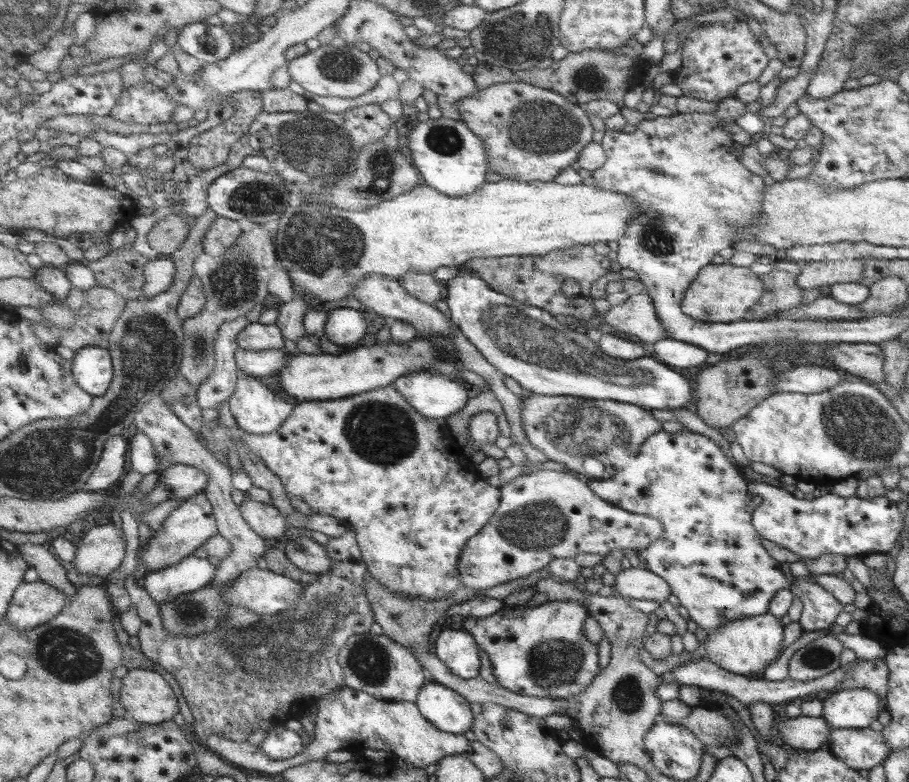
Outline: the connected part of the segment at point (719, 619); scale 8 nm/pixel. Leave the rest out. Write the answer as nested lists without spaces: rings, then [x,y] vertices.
[[[662,429],[642,444],[640,452],[633,460],[630,467],[618,471],[616,476],[610,478],[610,480],[592,478],[588,484],[589,487],[592,488],[594,495],[598,495],[602,499],[606,498],[605,502],[616,502],[616,506],[622,506],[627,511],[632,511],[634,514],[644,514],[652,518],[660,519],[664,525],[664,534],[645,549],[637,551],[640,560],[639,566],[653,571],[654,574],[661,575],[661,577],[669,583],[669,586],[672,587],[672,593],[674,596],[678,597],[680,604],[688,610],[689,618],[700,628],[708,632],[708,634],[714,632],[714,630],[718,630],[725,622],[736,621],[742,617],[753,617],[768,612],[769,606],[777,592],[782,589],[790,589],[795,583],[796,577],[792,580],[786,578],[786,574],[780,570],[780,562],[772,560],[770,554],[760,546],[760,534],[757,533],[757,529],[753,525],[753,520],[750,520],[750,514],[754,512],[754,504],[748,500],[746,480],[742,478],[740,470],[726,458],[724,450],[722,450],[716,442],[710,440],[708,436],[704,436],[704,434],[694,434],[694,432],[690,432],[688,429],[669,434]]]

